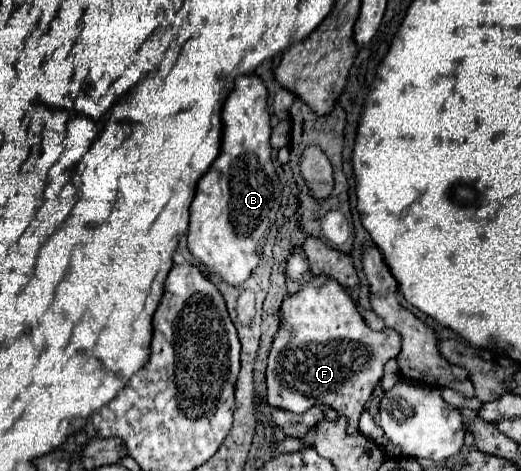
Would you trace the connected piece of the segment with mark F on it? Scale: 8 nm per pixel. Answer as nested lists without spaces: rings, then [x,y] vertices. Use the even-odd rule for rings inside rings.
[[[311,277],[297,293],[283,299],[279,313],[279,329],[265,371],[267,403],[291,413],[323,403],[347,419],[347,435],[357,433],[365,403],[383,377],[383,365],[399,355],[399,333],[371,331],[345,289],[329,277]]]

